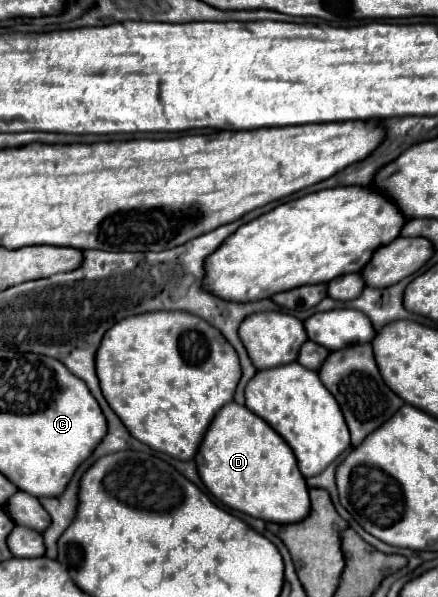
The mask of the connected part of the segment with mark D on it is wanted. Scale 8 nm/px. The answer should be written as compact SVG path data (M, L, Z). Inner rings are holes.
M235 402L225 404L219 410L219 414L215 414L215 418L211 420L203 436L203 442L195 454L195 464L203 484L217 500L255 518L277 524L293 524L295 520L303 520L303 516L307 516L307 508L311 508L305 478L301 476L295 464L295 456L289 444L285 444L285 440L269 424L265 424L265 420L261 420L249 408L239 406Z

